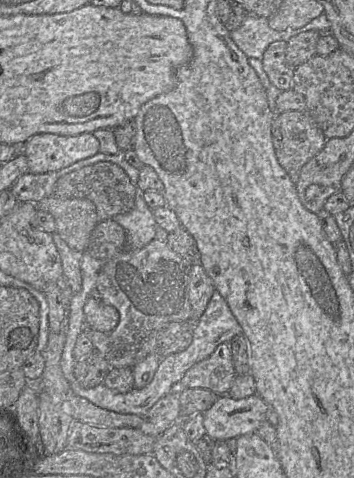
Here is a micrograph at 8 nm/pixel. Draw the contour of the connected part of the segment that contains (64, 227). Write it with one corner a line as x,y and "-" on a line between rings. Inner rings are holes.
49,196
35,204
37,210
46,211
54,217
56,232
72,250
86,251
91,233
99,223
93,202

